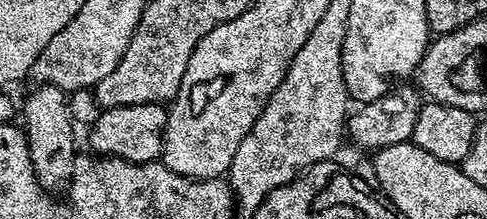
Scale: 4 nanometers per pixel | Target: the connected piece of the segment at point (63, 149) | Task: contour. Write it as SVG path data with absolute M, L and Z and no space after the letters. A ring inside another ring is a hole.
M39 84L36 90L21 102L21 114L27 117L25 133L27 135L27 147L31 156L31 163L35 169L35 175L44 190L55 196L66 191L71 185L71 177L75 171L75 129L77 123L71 116L71 103L68 95L50 84Z

